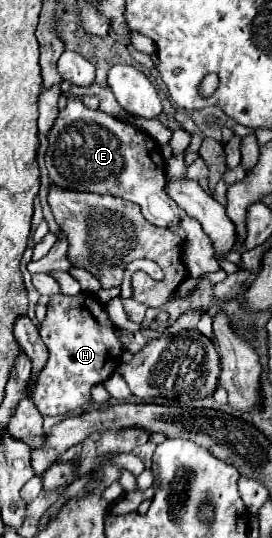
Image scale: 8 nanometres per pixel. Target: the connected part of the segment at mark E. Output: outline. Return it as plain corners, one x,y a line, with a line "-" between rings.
69,97
67,107
55,121
53,131
49,133
49,151
47,151
47,169
49,177
57,187
69,191
91,191
91,193
109,193
125,201
141,205
141,211
153,225
177,225
185,231
191,249
185,249
183,261
191,277
201,277
201,273
219,271
219,265
213,257
215,249
203,227
197,219
189,217
165,191
165,159
161,155
161,145
145,131
135,129
121,119
87,109
79,97

